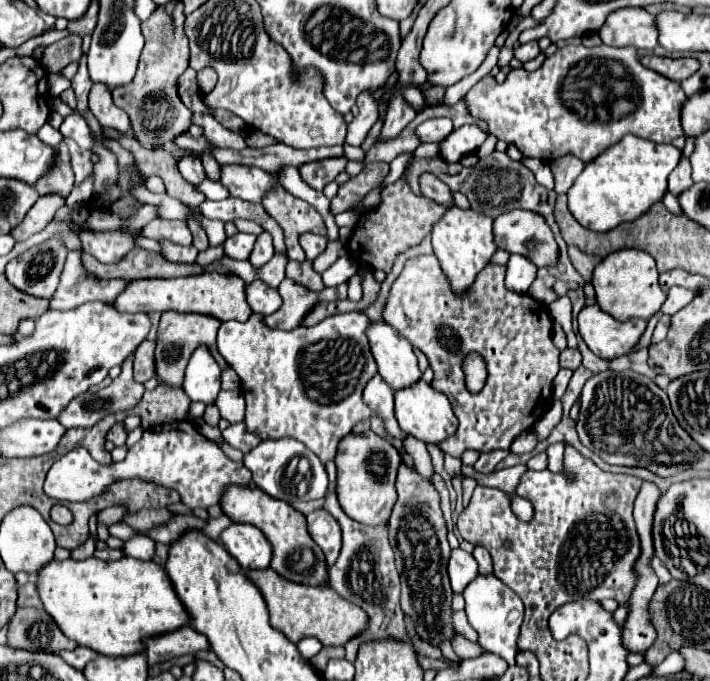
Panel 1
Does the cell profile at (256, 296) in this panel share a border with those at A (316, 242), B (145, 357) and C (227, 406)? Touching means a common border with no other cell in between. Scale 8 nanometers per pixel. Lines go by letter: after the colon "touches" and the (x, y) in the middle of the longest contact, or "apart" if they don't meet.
A: apart
B: apart
C: apart

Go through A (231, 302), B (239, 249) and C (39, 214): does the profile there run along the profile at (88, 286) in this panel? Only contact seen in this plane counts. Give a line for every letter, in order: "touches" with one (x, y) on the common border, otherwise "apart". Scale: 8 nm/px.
A: touches (119, 294)
B: apart
C: apart

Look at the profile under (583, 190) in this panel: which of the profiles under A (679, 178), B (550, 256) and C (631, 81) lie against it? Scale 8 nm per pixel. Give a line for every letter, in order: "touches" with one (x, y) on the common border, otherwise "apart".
A: touches (671, 172)
B: apart
C: touches (623, 138)

